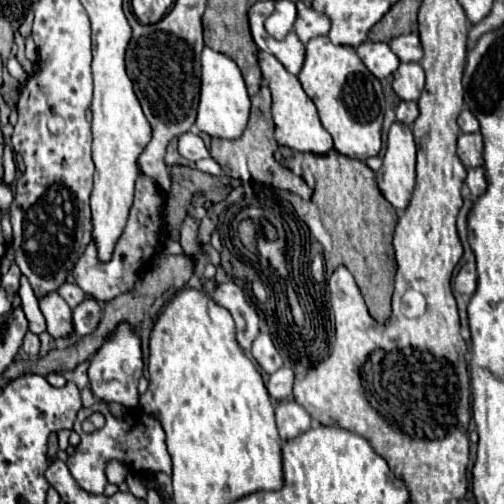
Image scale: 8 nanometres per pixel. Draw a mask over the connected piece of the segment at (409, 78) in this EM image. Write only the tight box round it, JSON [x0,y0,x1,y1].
[393,63,425,101]

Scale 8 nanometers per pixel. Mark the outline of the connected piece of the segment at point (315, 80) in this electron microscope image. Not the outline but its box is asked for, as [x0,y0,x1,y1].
[297,37,385,161]

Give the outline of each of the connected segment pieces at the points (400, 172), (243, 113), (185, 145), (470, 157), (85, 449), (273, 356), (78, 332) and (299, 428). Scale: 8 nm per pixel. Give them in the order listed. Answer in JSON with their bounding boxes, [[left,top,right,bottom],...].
[[375,121,415,213],[195,47,251,139],[179,131,209,161],[457,133,483,169],[67,401,171,493],[251,333,283,373],[69,297,101,341],[275,399,311,441]]

